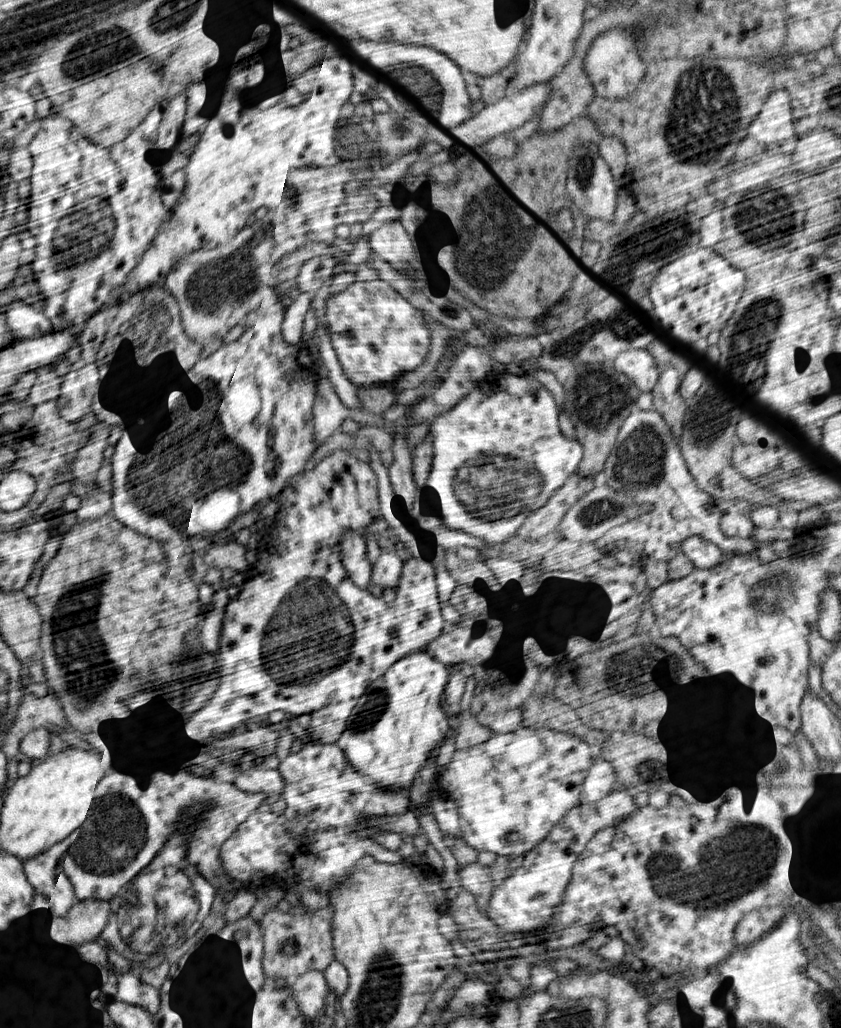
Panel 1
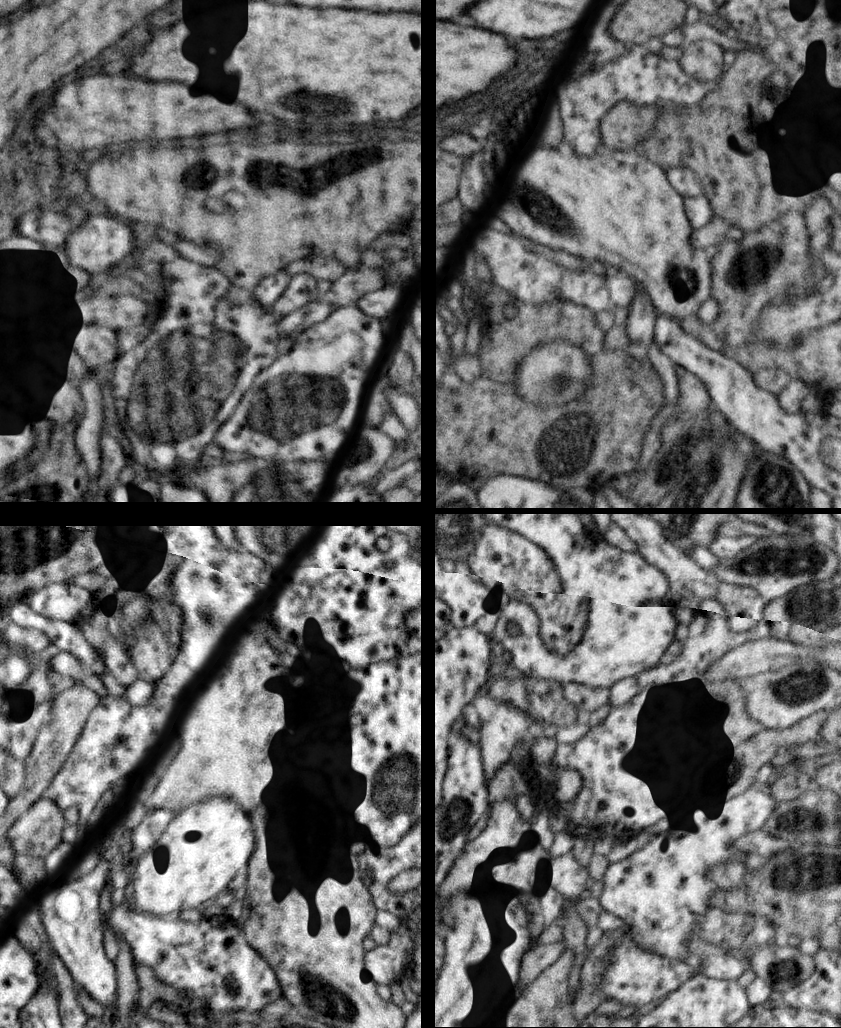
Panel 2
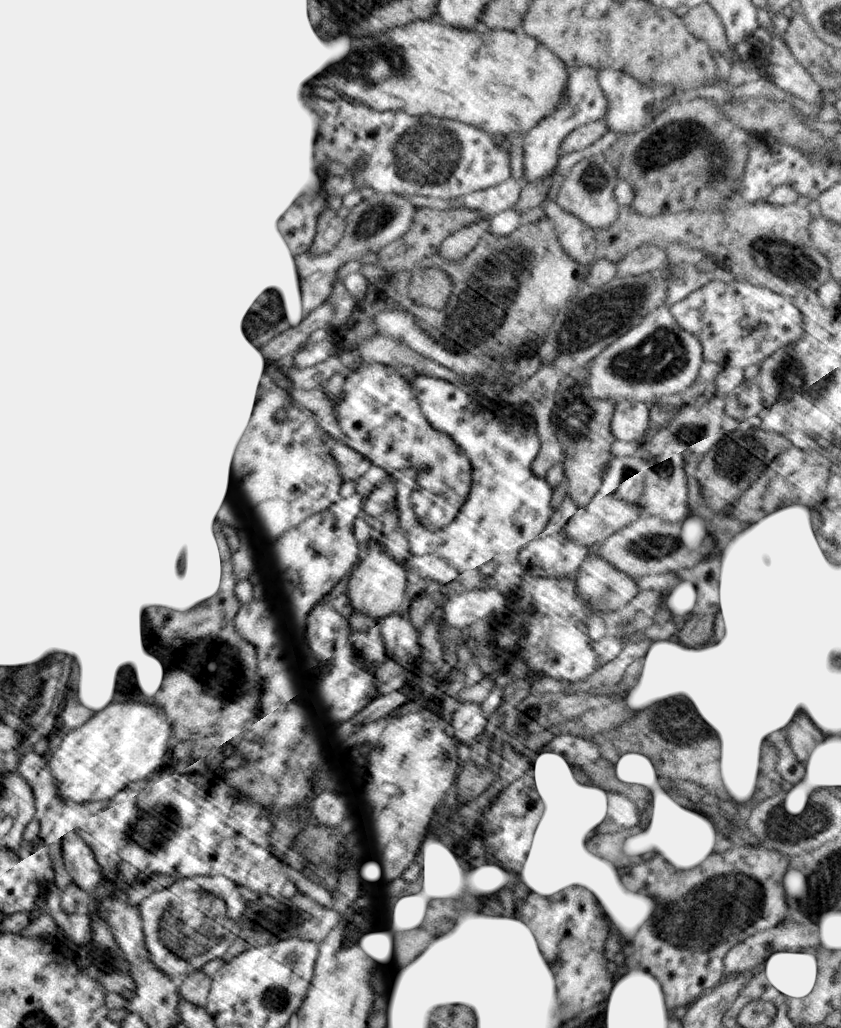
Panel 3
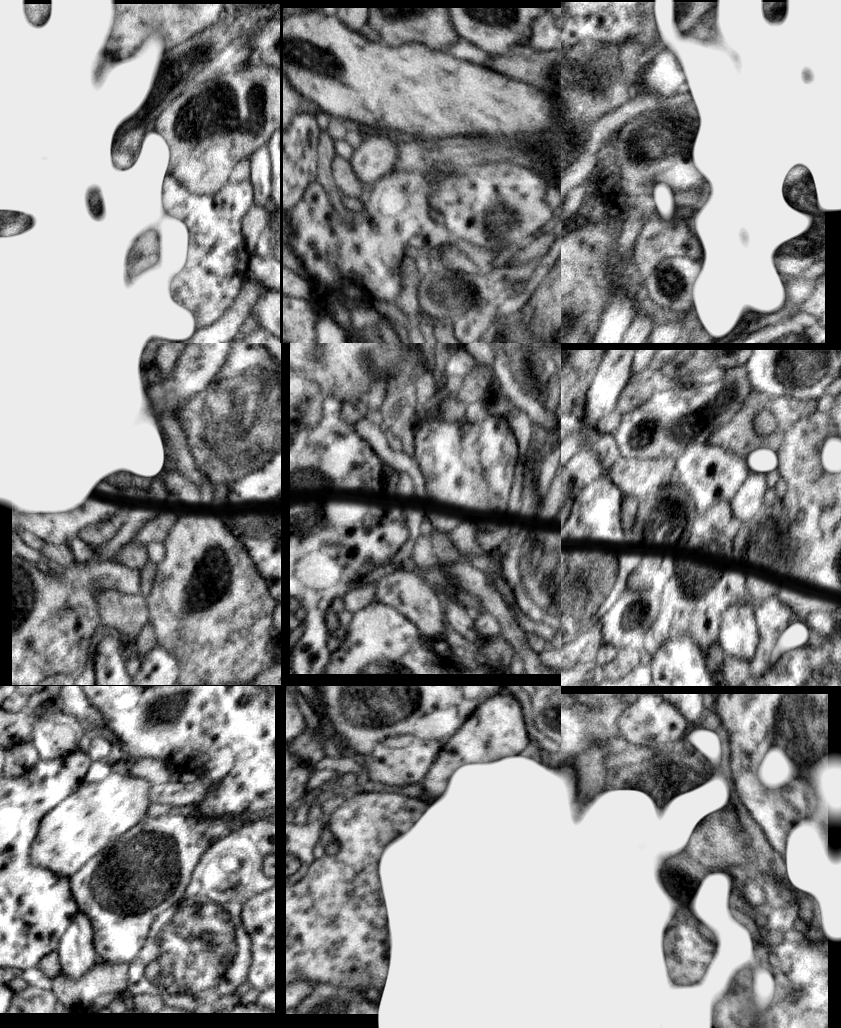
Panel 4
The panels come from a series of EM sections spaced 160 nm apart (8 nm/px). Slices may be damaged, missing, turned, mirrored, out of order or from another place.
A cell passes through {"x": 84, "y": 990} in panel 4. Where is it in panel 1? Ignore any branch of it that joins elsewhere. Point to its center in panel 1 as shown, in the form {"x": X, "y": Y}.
{"x": 86, "y": 921}

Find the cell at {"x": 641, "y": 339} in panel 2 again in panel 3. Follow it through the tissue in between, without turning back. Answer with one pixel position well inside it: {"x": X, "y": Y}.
{"x": 586, "y": 104}

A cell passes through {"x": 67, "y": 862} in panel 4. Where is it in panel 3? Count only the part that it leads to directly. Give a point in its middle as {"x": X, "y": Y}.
{"x": 123, "y": 743}

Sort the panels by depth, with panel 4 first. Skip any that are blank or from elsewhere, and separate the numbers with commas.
4, 1, 3, 2

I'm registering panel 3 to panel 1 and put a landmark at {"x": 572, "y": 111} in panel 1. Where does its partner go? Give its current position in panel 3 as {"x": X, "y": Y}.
{"x": 593, "y": 155}

